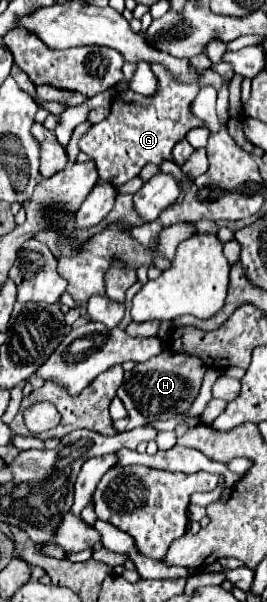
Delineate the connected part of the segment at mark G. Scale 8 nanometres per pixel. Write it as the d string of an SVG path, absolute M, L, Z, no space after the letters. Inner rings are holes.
M152 63L150 69L158 79L156 95L146 97L132 90L118 93L112 101L112 111L108 119L92 125L78 143L80 151L94 157L100 179L112 181L114 187L120 187L126 181L138 177L140 169L148 163L160 167L162 161L174 161L172 147L180 139L184 139L190 129L206 127L206 123L194 117L190 111L190 103L198 93L198 85L178 83L178 79L174 79L174 75L170 75L170 71L162 67L162 63Z

